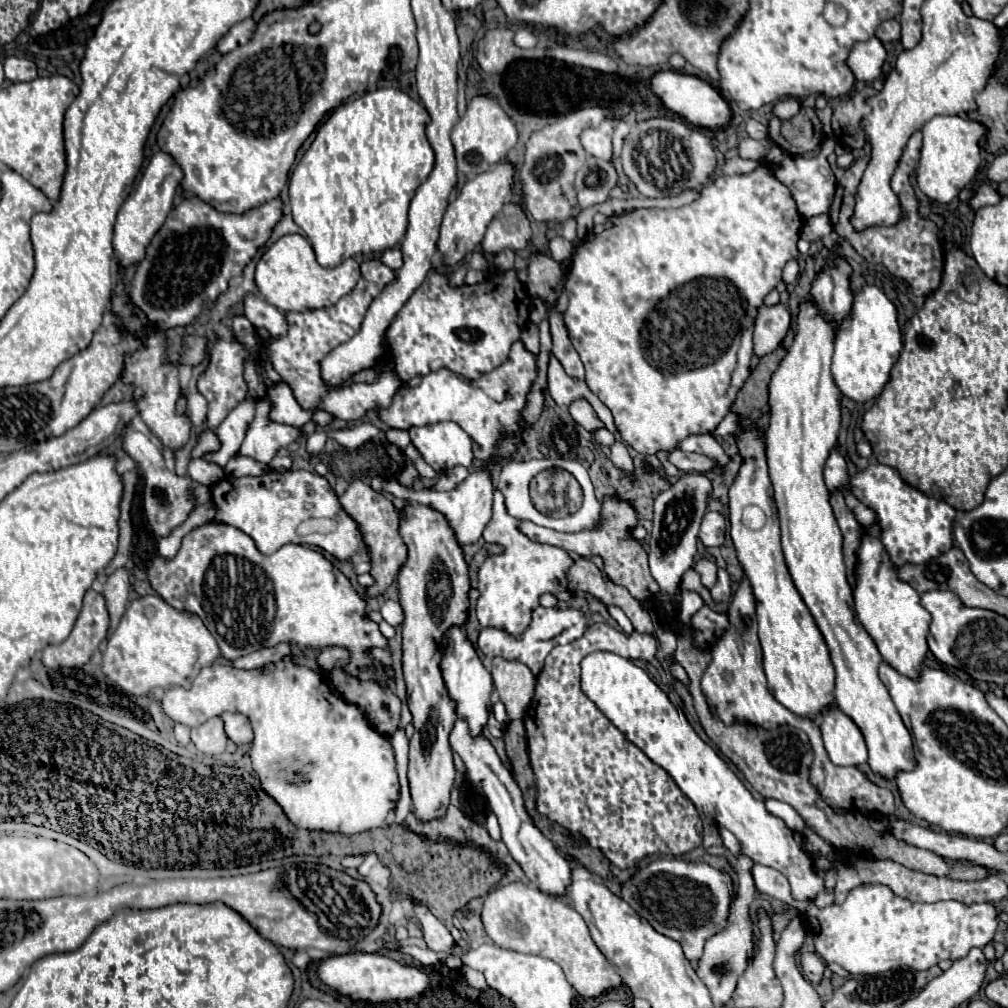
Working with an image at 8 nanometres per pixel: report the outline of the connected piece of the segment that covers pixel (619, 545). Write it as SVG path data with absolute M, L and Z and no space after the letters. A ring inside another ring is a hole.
M606 498L602 502L602 524L596 530L588 530L588 532L576 532L576 534L562 534L550 528L542 528L536 526L534 522L522 522L520 530L522 534L526 534L530 540L540 542L540 544L550 544L550 546L560 546L568 552L576 552L578 556L600 556L604 560L604 570L608 574L608 578L614 584L622 584L630 590L630 594L634 598L638 598L646 608L654 608L654 610L664 610L670 616L674 616L674 606L670 602L670 598L666 594L660 592L658 584L654 582L654 578L650 576L648 570L648 556L642 548L642 544L634 538L628 536L628 530L632 530L636 526L636 512L626 504L626 502L618 502L614 498Z

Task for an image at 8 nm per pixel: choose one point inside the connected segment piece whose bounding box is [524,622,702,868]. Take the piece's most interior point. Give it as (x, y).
(591, 780)

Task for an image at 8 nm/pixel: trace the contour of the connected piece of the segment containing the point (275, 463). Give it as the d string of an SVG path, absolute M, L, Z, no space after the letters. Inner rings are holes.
M278 454L272 462L270 462L270 468L272 470L278 470L278 472L284 472L284 470L290 470L292 468L292 458L290 454Z

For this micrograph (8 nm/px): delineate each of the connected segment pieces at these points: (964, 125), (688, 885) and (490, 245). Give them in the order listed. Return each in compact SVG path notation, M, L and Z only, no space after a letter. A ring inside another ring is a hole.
M934 116L922 128L924 144L922 158L918 164L918 188L936 202L952 202L964 186L975 178L980 167L980 146L978 140L984 134L984 126L974 120L960 116Z
M658 858L634 874L632 884L622 884L620 898L628 902L654 930L676 940L692 964L702 956L704 942L726 926L732 900L732 878L702 862Z
M506 204L504 210L488 224L482 250L486 254L498 254L502 250L520 252L530 244L530 240L532 230L524 210L516 204Z

